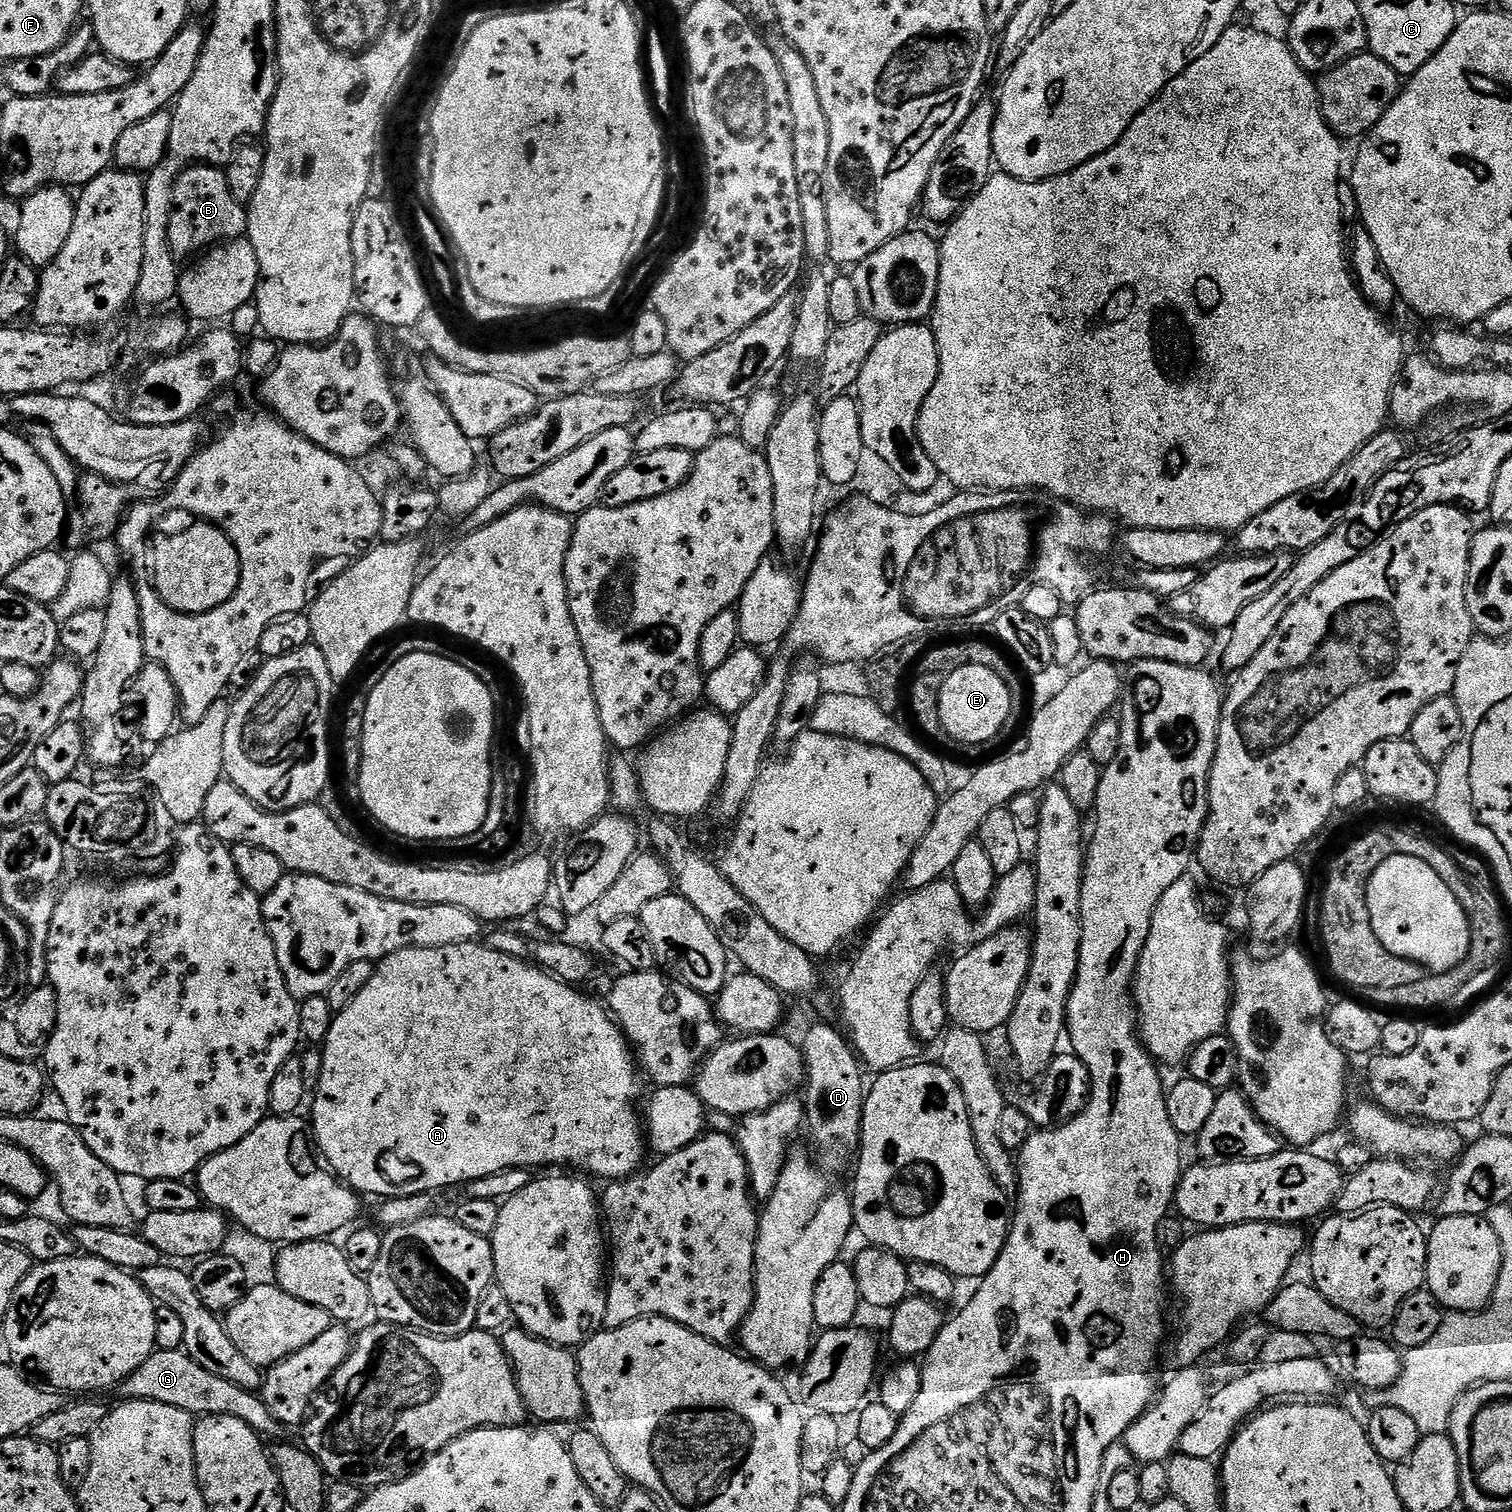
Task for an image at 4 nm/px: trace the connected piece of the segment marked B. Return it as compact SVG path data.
M197 164L180 173L172 191L172 213L168 223L170 246L178 258L191 252L203 253L209 246L221 242L237 240L247 231L248 209L230 194L228 174L223 167Z

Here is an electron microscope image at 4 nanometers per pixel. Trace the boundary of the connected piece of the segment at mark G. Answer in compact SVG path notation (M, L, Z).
M154 1350L125 1380L118 1385L119 1399L149 1400L150 1402L166 1402L166 1406L178 1406L178 1410L188 1412L193 1418L202 1416L229 1416L246 1422L261 1437L273 1436L273 1441L285 1439L286 1429L278 1418L266 1410L266 1402L262 1402L259 1394L250 1390L242 1390L242 1386L234 1386L234 1382L226 1382L215 1374L209 1374L203 1366L198 1366L194 1358L181 1350Z

